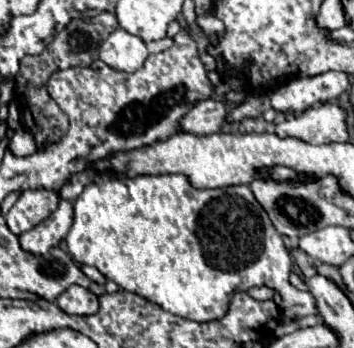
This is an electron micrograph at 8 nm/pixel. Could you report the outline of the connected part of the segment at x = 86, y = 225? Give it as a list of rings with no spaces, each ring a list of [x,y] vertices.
[[[185,174],[95,178],[73,202],[73,208],[73,226],[65,238],[73,260],[95,266],[105,278],[117,282],[119,288],[139,294],[175,316],[201,324],[221,320],[227,314],[229,302],[243,278],[245,290],[253,286],[277,286],[283,300],[291,304],[291,314],[283,314],[285,322],[307,314],[319,314],[315,298],[289,284],[289,250],[285,248],[281,234],[271,224],[267,212],[255,196],[251,196],[249,186],[245,184],[197,190]]]

